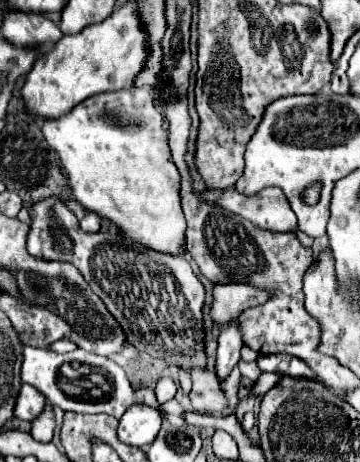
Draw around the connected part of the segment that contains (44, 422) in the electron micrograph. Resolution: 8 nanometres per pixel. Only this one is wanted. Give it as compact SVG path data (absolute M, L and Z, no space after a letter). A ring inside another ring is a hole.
M46 404L42 414L32 420L30 434L40 442L50 442L52 436L54 436L54 428L56 428L56 414L54 414L52 406Z

